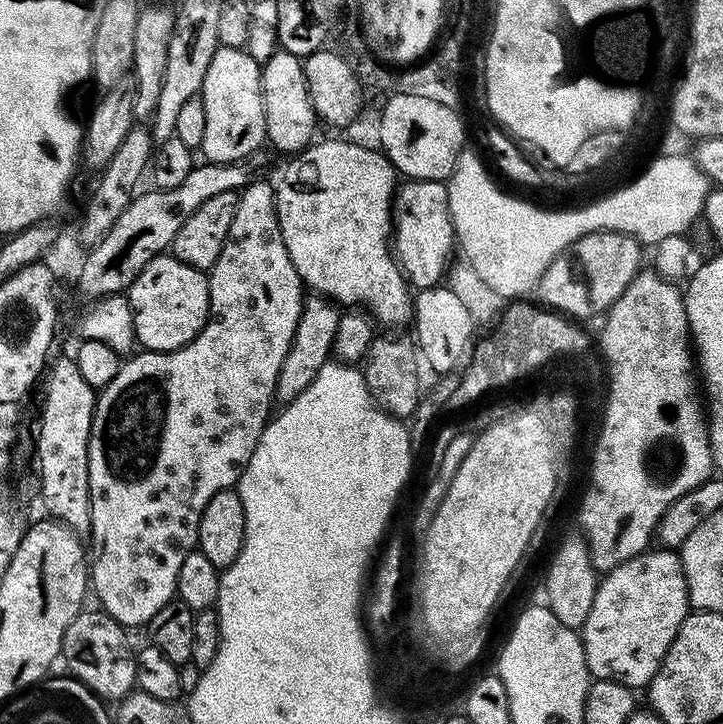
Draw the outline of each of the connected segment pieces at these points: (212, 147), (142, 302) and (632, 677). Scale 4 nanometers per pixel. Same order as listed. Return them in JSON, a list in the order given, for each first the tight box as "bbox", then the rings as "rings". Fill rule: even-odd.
[{"bbox":[202,48,265,164],"rings":[[[217,48],[214,58],[210,58],[210,70],[206,70],[202,99],[206,106],[206,138],[202,145],[203,159],[213,164],[232,164],[244,160],[257,151],[256,147],[265,143],[264,103],[260,74],[262,64],[255,61],[243,48]]]},{"bbox":[126,254,209,352],"rings":[[[161,254],[146,262],[126,295],[134,318],[136,344],[149,352],[176,352],[198,335],[209,318],[207,275],[171,254]]]},{"bbox":[582,550,690,690],"rings":[[[645,550],[619,564],[597,583],[594,606],[590,606],[590,618],[582,629],[589,673],[602,680],[617,680],[633,690],[651,684],[690,611],[688,583],[679,555],[672,550],[652,551]]]}]

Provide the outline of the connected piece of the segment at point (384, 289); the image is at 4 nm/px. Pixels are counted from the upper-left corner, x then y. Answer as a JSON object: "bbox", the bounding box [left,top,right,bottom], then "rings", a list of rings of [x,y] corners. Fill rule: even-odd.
{"bbox":[274,140,414,328],"rings":[[[324,140],[321,144],[313,142],[303,152],[295,153],[289,159],[292,161],[274,179],[276,213],[290,262],[294,262],[294,270],[298,270],[301,281],[313,293],[327,296],[340,306],[352,306],[355,300],[361,300],[367,315],[377,325],[389,324],[396,328],[412,320],[414,296],[390,243],[394,236],[398,173],[383,151],[373,148],[355,144],[352,140]]]}

